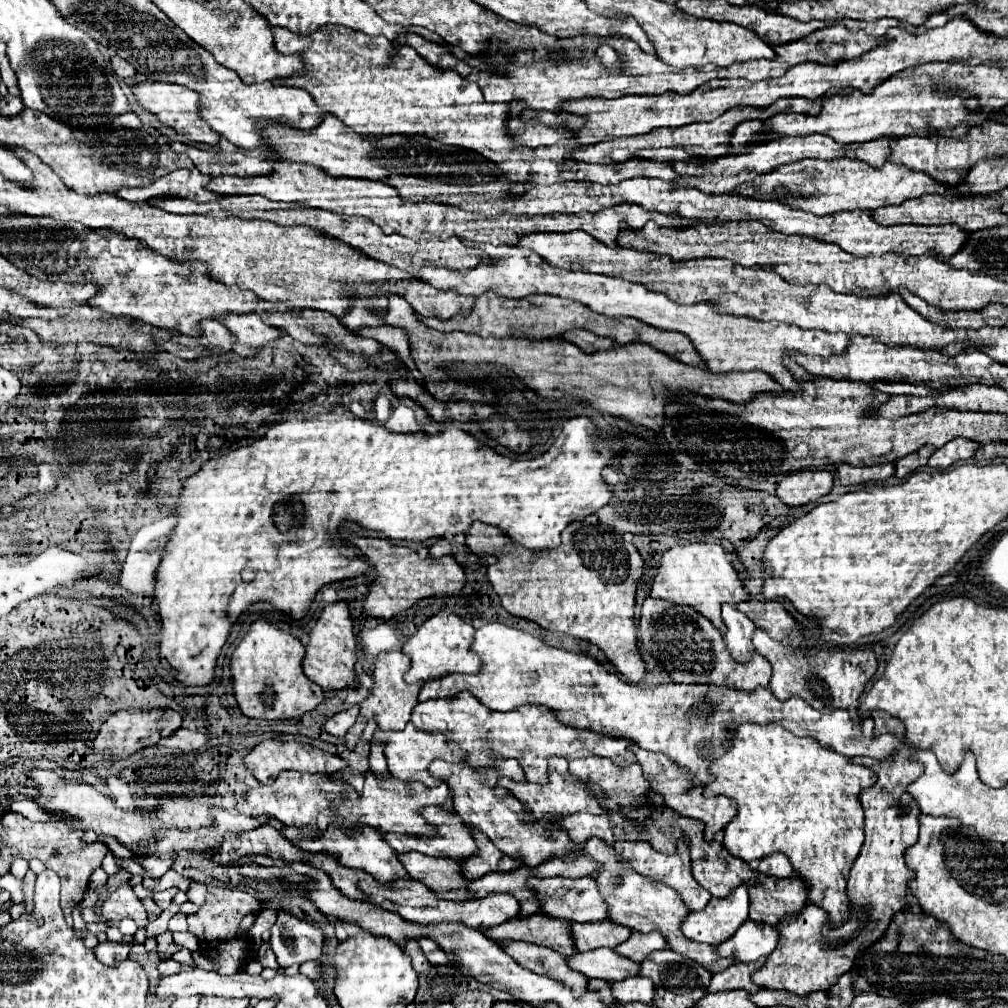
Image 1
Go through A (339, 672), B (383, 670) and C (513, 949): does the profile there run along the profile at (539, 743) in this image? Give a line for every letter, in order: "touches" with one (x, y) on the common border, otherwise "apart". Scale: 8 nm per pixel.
A: apart
B: touches (412, 710)
C: apart

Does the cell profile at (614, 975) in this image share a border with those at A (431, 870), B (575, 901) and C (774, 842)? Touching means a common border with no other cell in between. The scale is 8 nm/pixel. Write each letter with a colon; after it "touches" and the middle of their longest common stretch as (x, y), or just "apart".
A: apart
B: apart
C: apart

